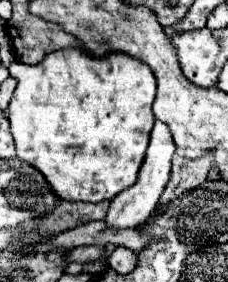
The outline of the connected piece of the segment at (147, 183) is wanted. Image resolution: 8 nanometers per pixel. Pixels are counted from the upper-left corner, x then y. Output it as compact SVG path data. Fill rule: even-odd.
M156 120L152 134L150 134L150 146L146 150L146 158L144 164L138 172L138 182L134 182L134 186L122 190L122 194L114 196L114 200L110 200L110 210L108 210L108 220L106 224L112 226L112 230L126 230L126 228L136 228L138 224L142 224L150 212L156 208L160 194L164 192L168 178L170 178L170 160L174 154L174 140L170 136L170 130L166 124L162 124L160 120Z

